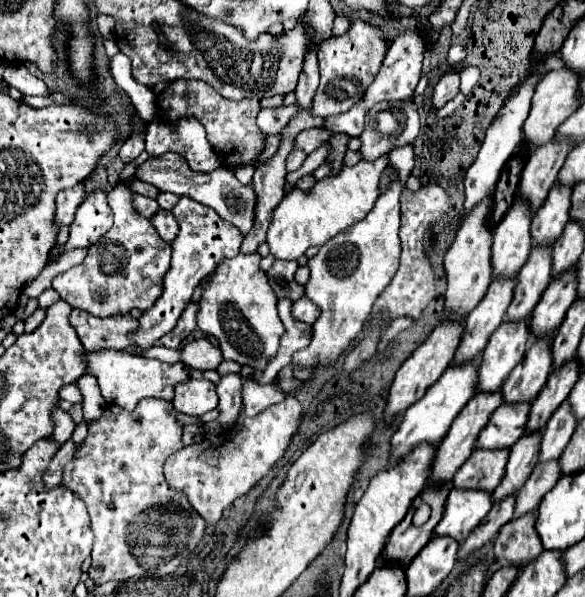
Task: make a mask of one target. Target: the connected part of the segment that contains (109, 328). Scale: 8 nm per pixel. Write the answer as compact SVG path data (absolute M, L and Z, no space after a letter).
M72 310L70 324L88 352L98 352L106 348L128 352L134 348L134 342L128 338L128 334L136 332L140 326L138 320L132 318L132 314L94 318L82 310Z

